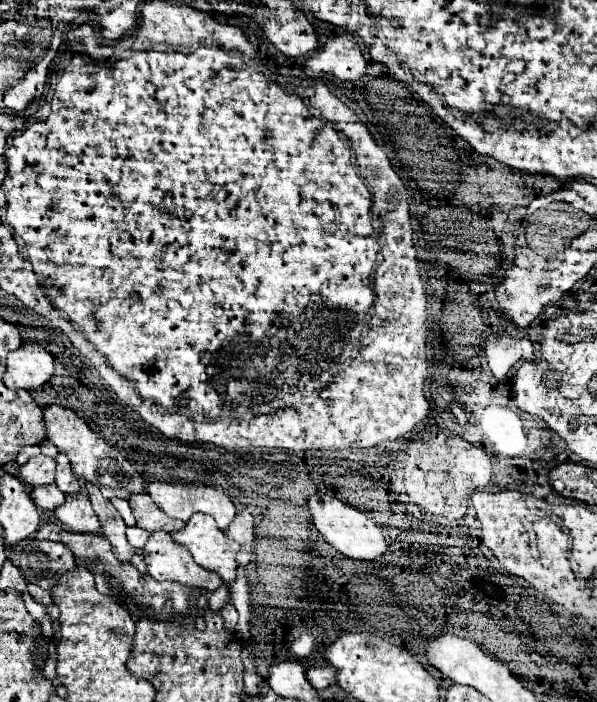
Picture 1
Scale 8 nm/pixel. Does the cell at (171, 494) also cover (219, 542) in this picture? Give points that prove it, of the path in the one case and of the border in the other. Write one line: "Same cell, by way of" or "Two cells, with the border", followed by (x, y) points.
Two cells, with the border (185, 522), (189, 521), (189, 519), (194, 514), (201, 512), (213, 516), (215, 518), (217, 527), (221, 529), (221, 531), (225, 532)

